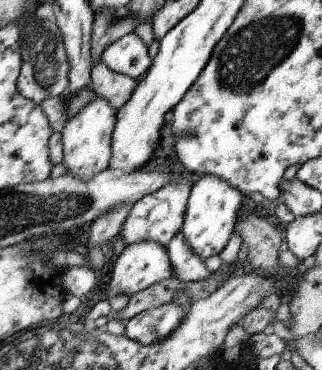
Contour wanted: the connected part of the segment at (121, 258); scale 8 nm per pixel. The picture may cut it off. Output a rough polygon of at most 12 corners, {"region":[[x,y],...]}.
{"region":[[124,246],[104,290],[130,297],[174,278],[166,248]]}

